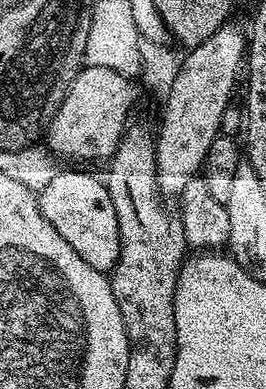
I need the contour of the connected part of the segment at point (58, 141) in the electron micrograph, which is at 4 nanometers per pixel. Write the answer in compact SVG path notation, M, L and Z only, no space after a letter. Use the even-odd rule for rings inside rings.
M87 65L80 69L73 79L61 107L51 117L51 123L45 130L45 145L56 158L72 157L72 162L99 161L109 159L115 154L119 140L129 128L127 120L131 117L131 108L139 97L139 89L132 78L121 75L117 71L109 71L109 67L93 67Z

